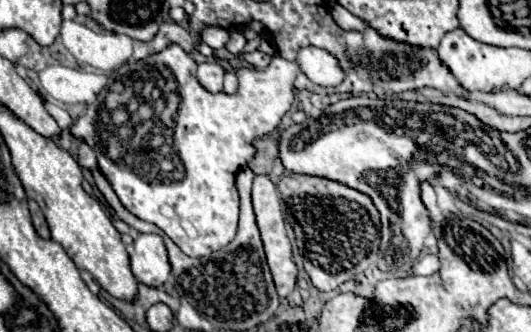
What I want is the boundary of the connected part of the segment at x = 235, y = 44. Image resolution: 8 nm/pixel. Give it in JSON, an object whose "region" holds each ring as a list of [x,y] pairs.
{"region":[[[232,30],[232,32],[230,32],[230,42],[226,44],[226,50],[228,50],[230,54],[240,54],[242,48],[244,48],[244,44],[246,44],[246,38],[244,38],[238,30]]]}

